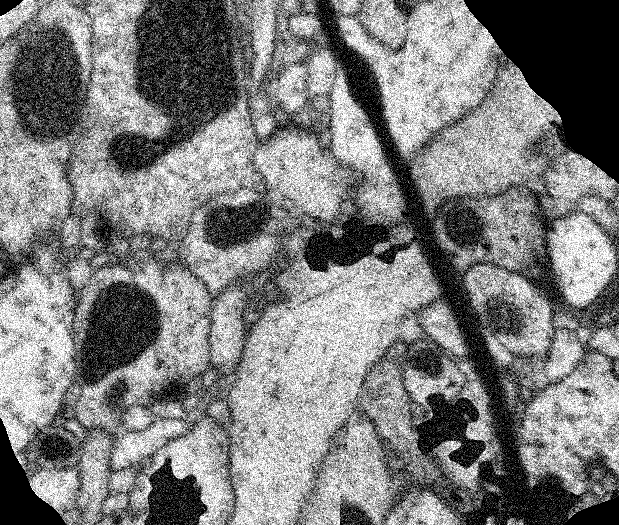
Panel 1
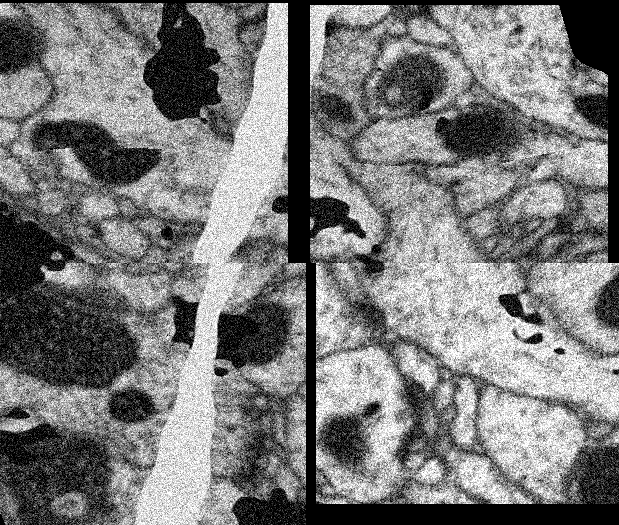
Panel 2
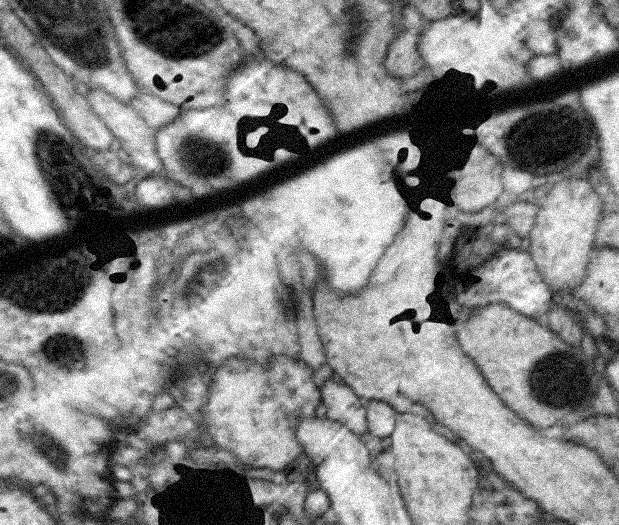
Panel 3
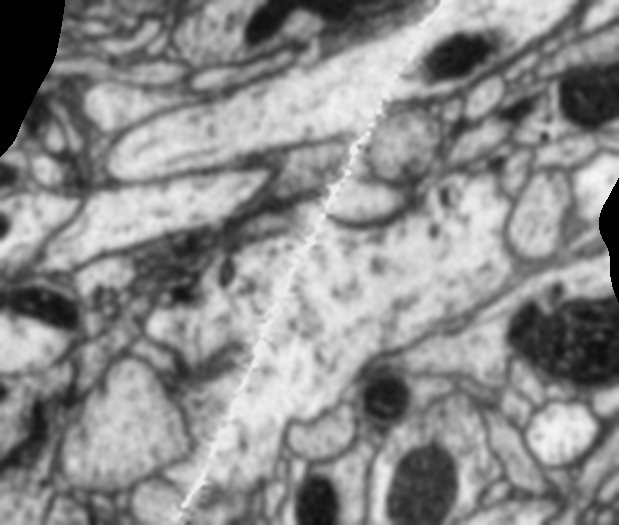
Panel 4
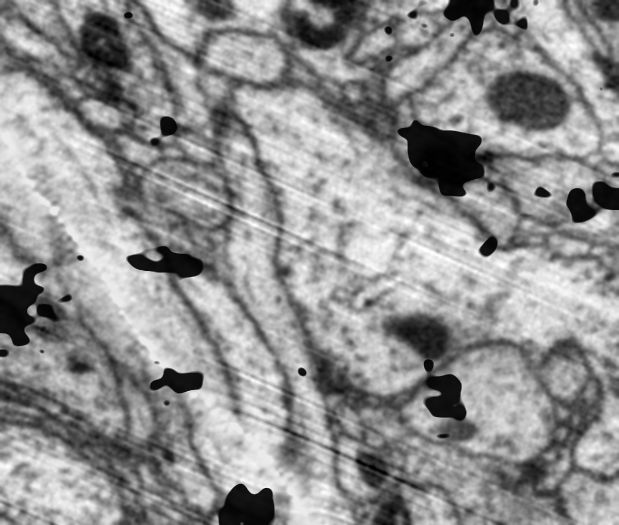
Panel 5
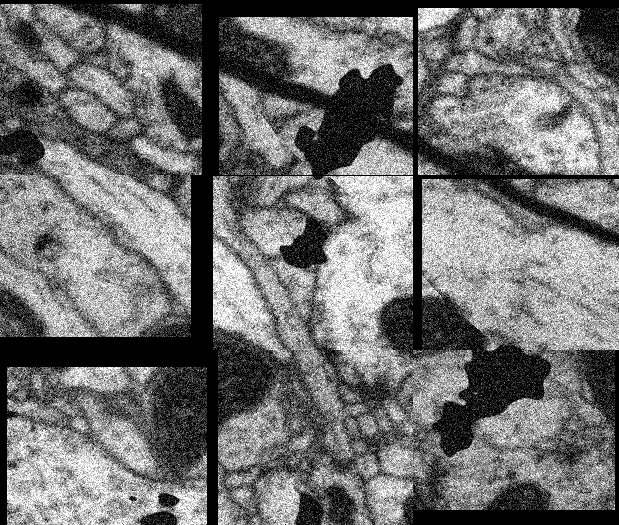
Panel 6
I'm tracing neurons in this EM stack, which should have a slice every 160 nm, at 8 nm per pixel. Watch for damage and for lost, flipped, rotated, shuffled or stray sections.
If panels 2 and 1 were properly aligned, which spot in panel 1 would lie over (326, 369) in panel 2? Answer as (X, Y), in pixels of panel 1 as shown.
(190, 284)

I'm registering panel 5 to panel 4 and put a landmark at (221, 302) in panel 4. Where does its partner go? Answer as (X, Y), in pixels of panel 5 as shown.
(352, 332)

